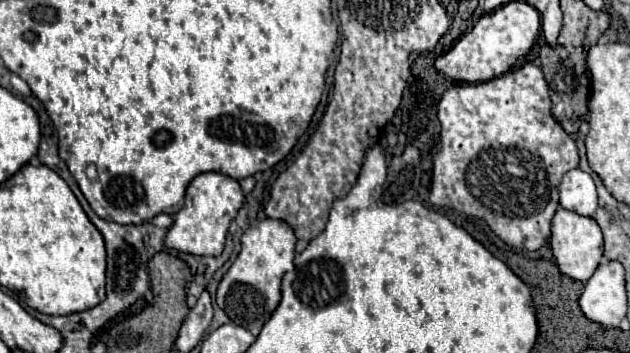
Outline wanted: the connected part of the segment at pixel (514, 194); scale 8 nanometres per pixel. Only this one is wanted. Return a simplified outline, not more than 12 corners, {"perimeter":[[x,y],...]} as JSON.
{"perimeter":[[534,64],[438,102],[430,202],[550,238],[574,140]]}

